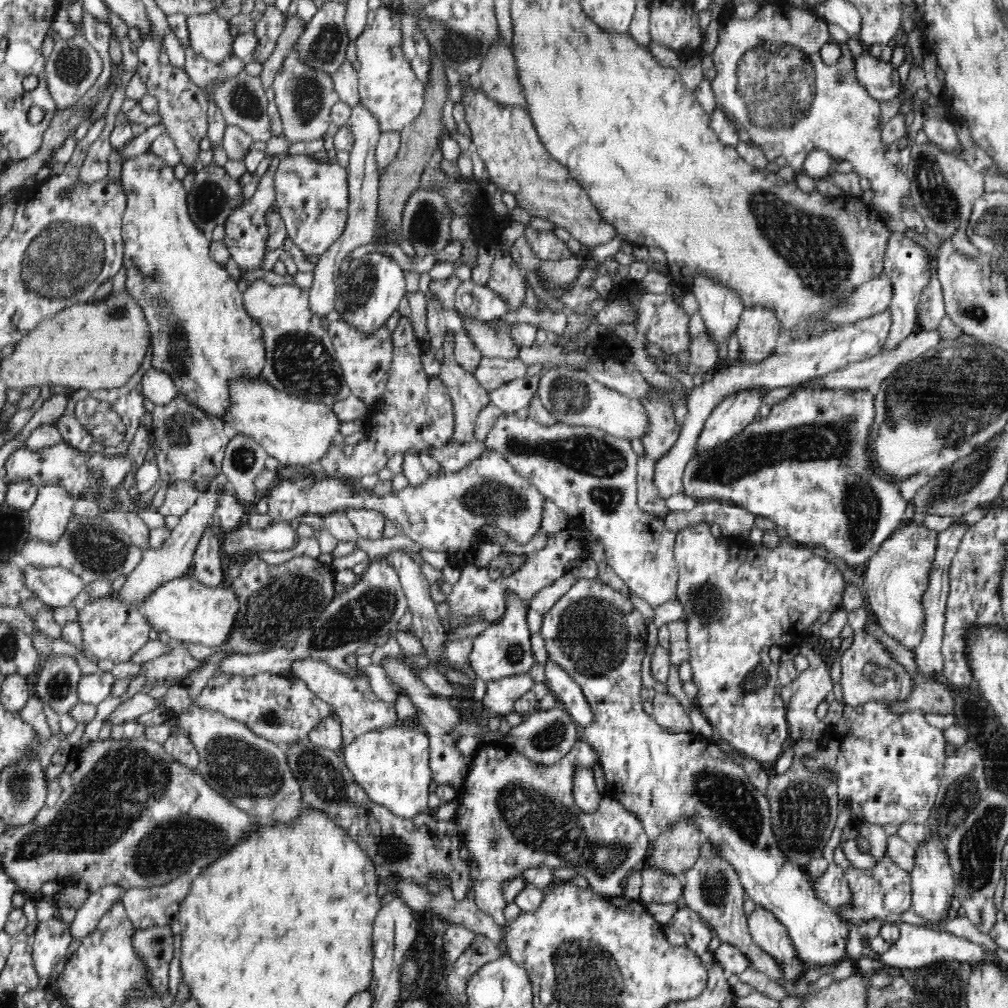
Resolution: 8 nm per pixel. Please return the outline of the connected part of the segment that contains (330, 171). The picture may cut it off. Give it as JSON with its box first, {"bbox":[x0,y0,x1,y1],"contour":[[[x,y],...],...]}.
{"bbox":[274,155,349,256],"contour":[[[287,155],[282,157],[278,170],[274,175],[276,203],[278,214],[282,217],[287,229],[287,236],[302,252],[308,256],[321,256],[330,249],[335,241],[343,236],[349,220],[349,188],[347,174],[336,159],[324,160],[322,163],[314,161],[312,156]]]}

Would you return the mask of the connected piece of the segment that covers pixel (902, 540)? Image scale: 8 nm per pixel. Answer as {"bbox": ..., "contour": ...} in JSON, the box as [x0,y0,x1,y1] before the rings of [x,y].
{"bbox":[864,520,938,649],"contour":[[[912,520],[901,523],[890,538],[870,558],[864,570],[864,587],[869,612],[884,633],[907,649],[921,644],[926,617],[922,609],[922,596],[928,586],[928,576],[935,558],[938,532],[926,529],[923,522],[916,525]]]}

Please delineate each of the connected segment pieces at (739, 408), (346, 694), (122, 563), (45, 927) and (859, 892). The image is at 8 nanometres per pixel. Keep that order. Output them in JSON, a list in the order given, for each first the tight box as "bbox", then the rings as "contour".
[{"bbox":[695,388,768,452],"contour":[[[768,388],[741,390],[719,402],[705,418],[695,444],[695,452],[708,452],[740,434],[758,414],[767,390]]]},{"bbox":[291,659,398,746],"contour":[[[314,659],[294,660],[291,672],[308,685],[311,692],[323,702],[333,707],[333,712],[341,720],[341,733],[344,746],[354,742],[356,736],[364,735],[376,728],[388,728],[398,722],[397,710],[394,704],[382,702],[372,691],[369,678],[354,678],[342,674],[327,666],[324,661]]]},{"bbox":[22,515,142,585],"contour":[[[72,515],[65,534],[54,544],[29,538],[22,548],[26,562],[37,568],[61,567],[76,574],[89,585],[94,580],[114,580],[118,576],[128,577],[142,560],[142,549],[132,543],[128,534],[114,528],[106,519],[82,518]]]},{"bbox":[32,918,71,989],"contour":[[[58,918],[37,924],[32,960],[39,976],[39,986],[43,989],[52,981],[52,970],[66,956],[71,941],[69,924]]]},{"bbox":[836,858,911,924],"contour":[[[891,858],[874,860],[872,868],[848,868],[844,870],[844,877],[848,880],[848,887],[852,889],[850,904],[844,908],[836,908],[842,919],[853,924],[857,919],[865,921],[872,918],[881,918],[886,921],[895,921],[900,914],[911,908],[911,873],[900,868]]]}]

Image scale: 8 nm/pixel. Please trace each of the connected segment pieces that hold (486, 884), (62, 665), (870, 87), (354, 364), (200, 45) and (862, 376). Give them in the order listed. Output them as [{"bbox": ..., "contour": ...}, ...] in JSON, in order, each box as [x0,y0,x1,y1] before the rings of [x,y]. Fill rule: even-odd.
[{"bbox":[454,740,651,926],"contour":[[[492,740],[480,746],[471,757],[464,784],[459,794],[459,805],[454,820],[463,837],[465,854],[470,855],[470,877],[474,880],[474,899],[477,907],[498,926],[506,926],[503,913],[508,903],[504,901],[502,886],[506,880],[518,878],[524,869],[537,866],[548,868],[570,868],[585,871],[589,885],[606,896],[620,897],[623,894],[624,880],[634,868],[639,871],[650,851],[651,841],[645,833],[638,817],[628,812],[622,803],[602,795],[597,809],[584,813],[573,797],[573,774],[578,766],[590,768],[596,763],[596,751],[588,742],[576,742],[570,752],[551,765],[538,765],[526,755],[516,752],[510,746],[499,745]]]},{"bbox":[35,654,82,717],"contour":[[[55,654],[42,658],[35,697],[60,717],[67,716],[80,702],[77,684],[82,675],[78,663],[70,656]]]},{"bbox":[854,52,900,103],"contour":[[[864,52],[854,58],[857,79],[866,88],[871,98],[880,103],[900,95],[900,76],[891,61],[883,61]]]},{"bbox":[327,319,393,405],"contour":[[[338,319],[330,323],[327,330],[332,337],[335,360],[342,368],[344,380],[348,383],[351,394],[362,399],[367,405],[376,404],[384,394],[393,360],[393,344],[388,326],[384,323],[368,334],[358,329],[358,326]]]},{"bbox":[187,13,232,64],"contour":[[[218,13],[187,16],[190,47],[194,52],[218,64],[232,54],[230,24]]]},{"bbox":[807,328,938,395],"contour":[[[938,328],[933,331],[922,331],[918,334],[912,333],[908,338],[904,338],[898,346],[892,348],[892,350],[882,350],[873,358],[862,362],[849,363],[838,370],[827,372],[821,377],[807,381],[807,386],[811,386],[811,388],[821,388],[822,390],[828,390],[828,388],[869,388],[875,395],[879,391],[882,381],[886,379],[888,375],[897,371],[900,367],[906,366],[907,362],[912,362],[912,360],[918,358],[922,352],[935,346],[938,341]]]}]

